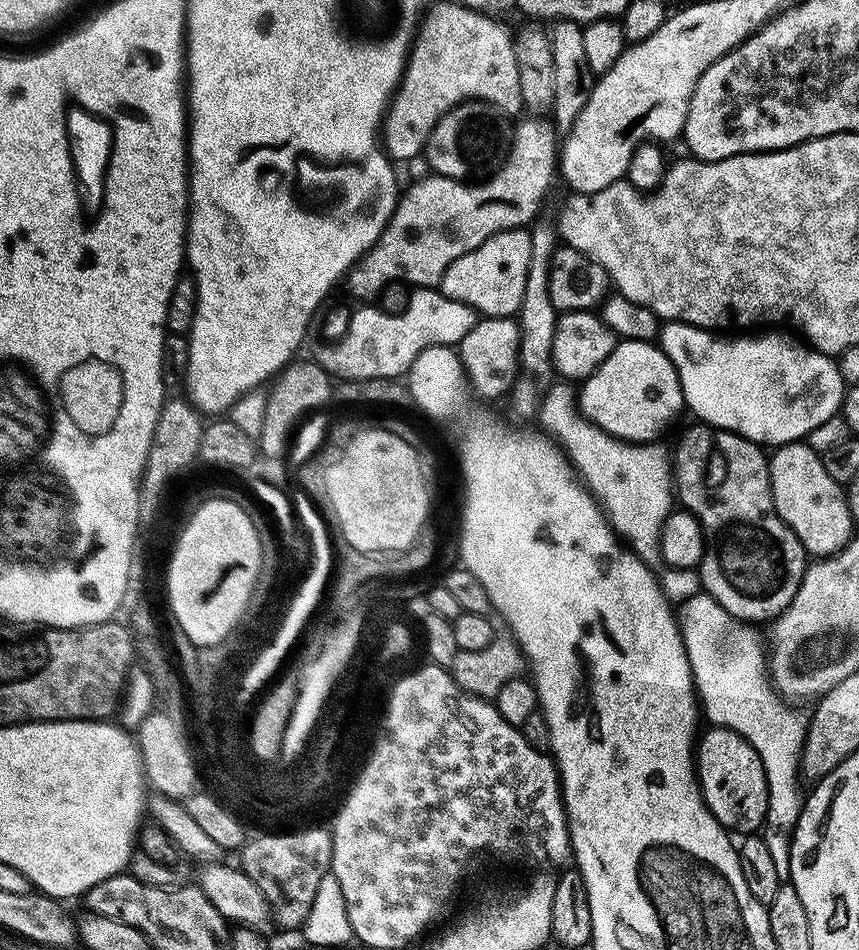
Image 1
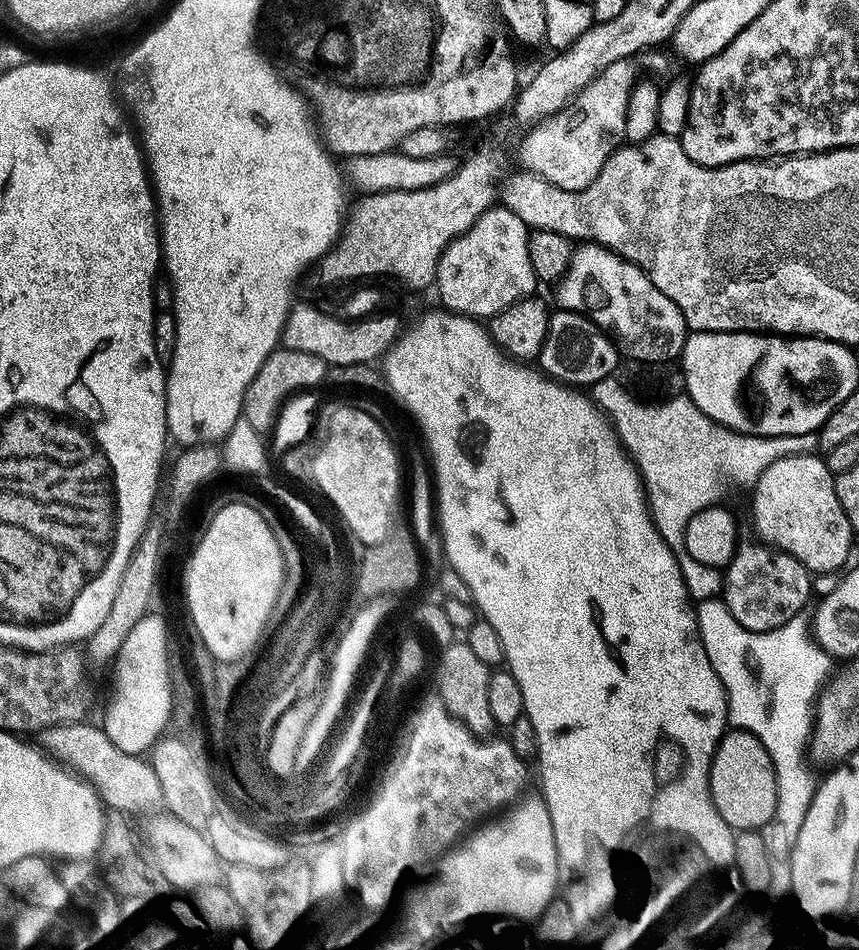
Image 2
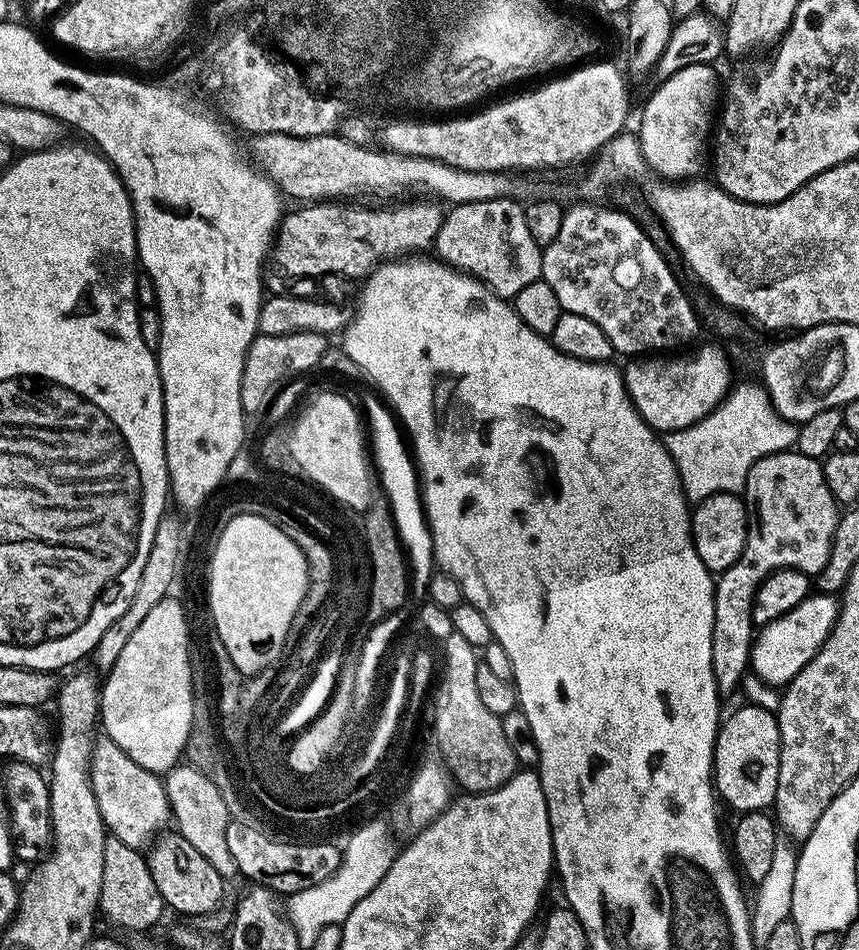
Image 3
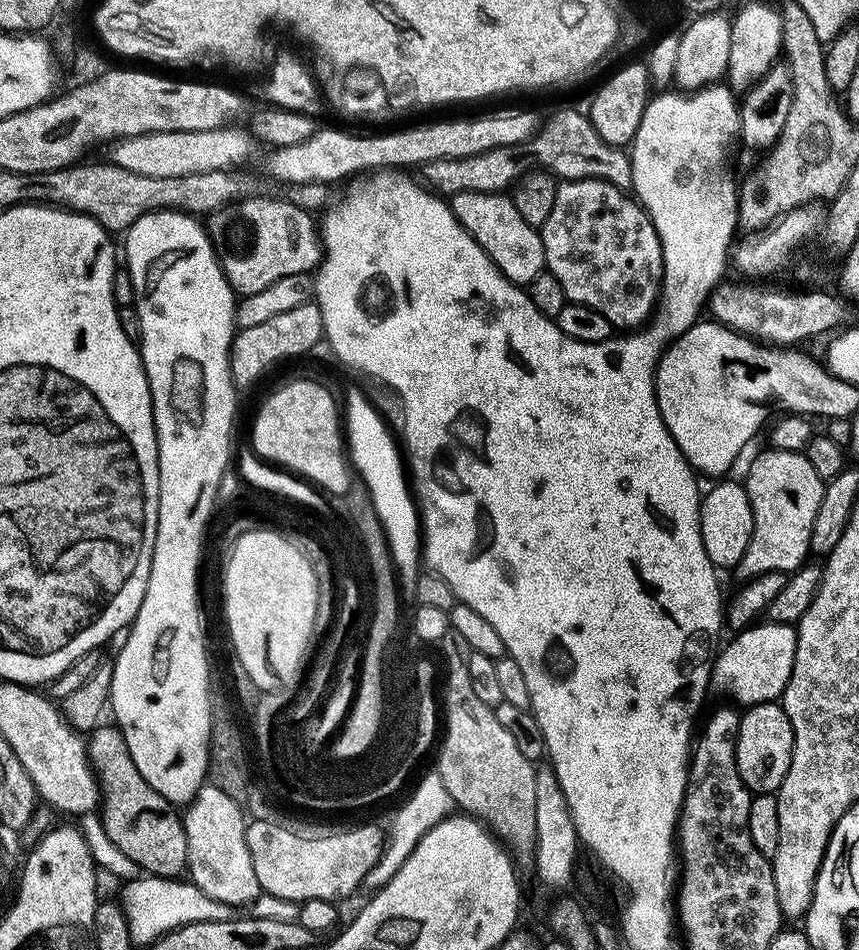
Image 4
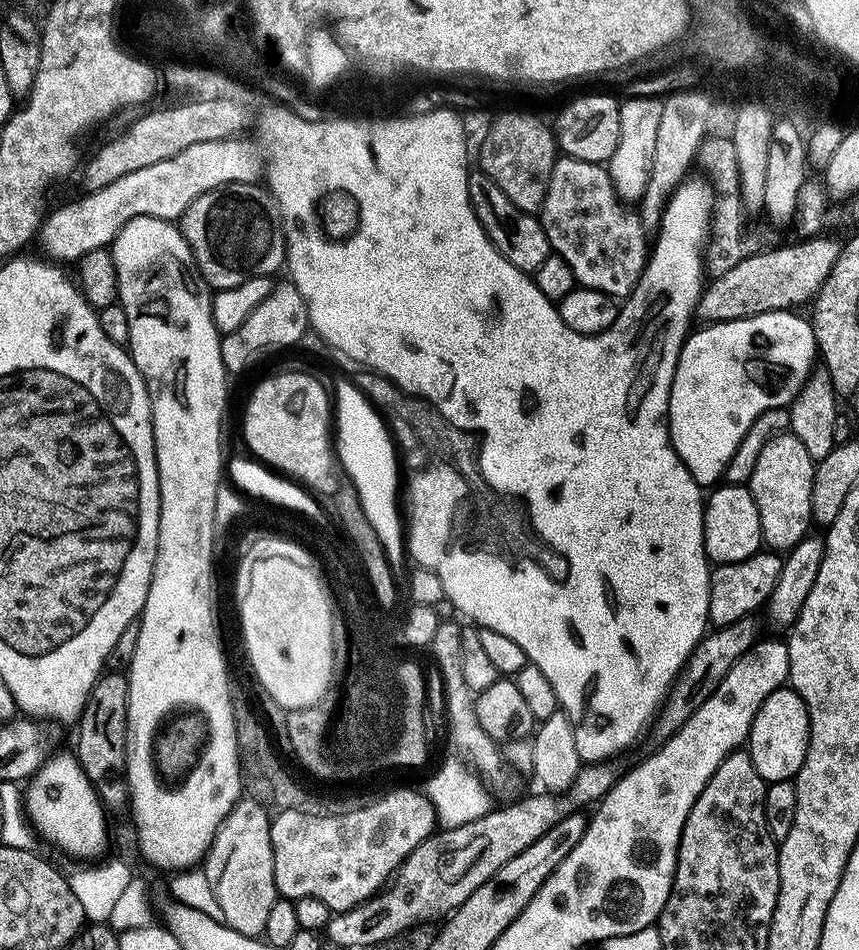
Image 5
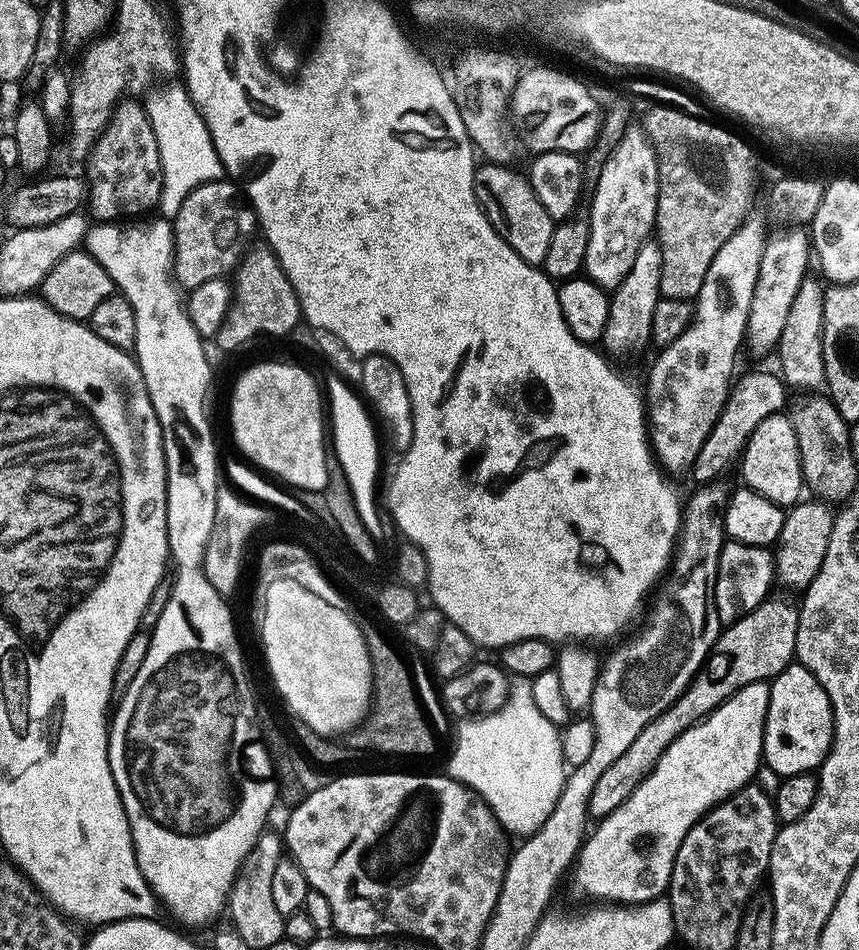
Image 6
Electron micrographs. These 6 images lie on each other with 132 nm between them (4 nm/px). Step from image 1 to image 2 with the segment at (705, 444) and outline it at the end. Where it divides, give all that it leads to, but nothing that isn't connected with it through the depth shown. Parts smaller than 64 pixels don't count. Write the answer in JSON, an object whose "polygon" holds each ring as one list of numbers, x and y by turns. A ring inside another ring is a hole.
{"polygon":[[755,539,737,543,734,558,723,569,722,599,730,614,746,630,769,632,801,615,812,596,813,573,798,558,778,552]]}

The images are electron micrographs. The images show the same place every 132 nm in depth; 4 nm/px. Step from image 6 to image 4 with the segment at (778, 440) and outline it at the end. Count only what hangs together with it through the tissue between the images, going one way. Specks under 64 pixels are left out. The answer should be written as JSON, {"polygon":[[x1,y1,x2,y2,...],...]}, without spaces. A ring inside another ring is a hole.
{"polygon":[[767,450,752,464,746,487,754,510,754,538,746,558,735,568,734,576,747,582,771,572,795,574,809,563,812,556,814,518,822,507,826,481,818,478,807,455,799,452]]}

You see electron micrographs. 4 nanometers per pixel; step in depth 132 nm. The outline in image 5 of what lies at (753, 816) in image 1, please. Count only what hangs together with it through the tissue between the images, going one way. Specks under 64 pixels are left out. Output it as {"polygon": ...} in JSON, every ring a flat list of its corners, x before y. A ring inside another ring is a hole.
{"polygon":[[791,687,779,688,762,706,752,727,750,751,758,774,769,784,795,781,806,762,812,737,812,716,804,699]]}

